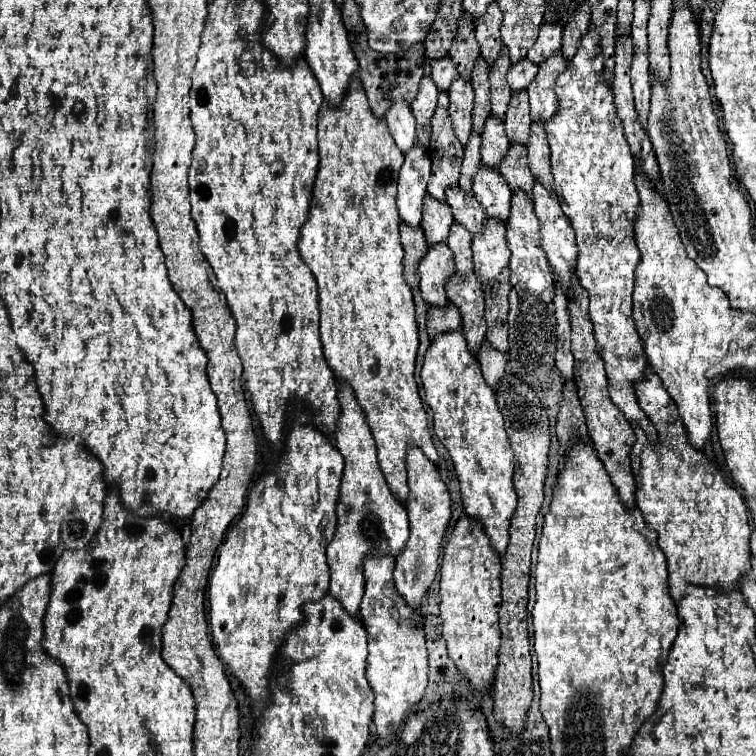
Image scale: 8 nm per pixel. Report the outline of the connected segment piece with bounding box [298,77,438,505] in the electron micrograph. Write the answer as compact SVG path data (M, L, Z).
M360 79L350 81L350 89L340 107L330 107L326 101L318 117L318 149L320 169L310 203L308 223L300 231L300 255L318 281L320 291L320 339L324 357L334 377L346 381L354 389L354 397L366 415L378 449L378 463L384 471L392 495L406 505L408 477L406 453L410 445L418 445L424 455L436 465L438 453L430 437L426 411L422 407L418 385L414 379L414 365L418 355L418 327L414 319L412 291L404 281L402 245L400 245L400 217L396 209L396 181L404 163L394 139L386 131L386 123L376 119L368 107Z

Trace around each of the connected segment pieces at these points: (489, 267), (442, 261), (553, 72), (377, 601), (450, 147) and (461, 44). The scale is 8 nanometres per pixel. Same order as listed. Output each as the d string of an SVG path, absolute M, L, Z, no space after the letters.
M486 221L486 231L472 239L474 253L474 269L482 283L482 289L488 291L498 283L498 275L508 267L510 249L506 243L506 227L504 223Z
M440 243L438 247L430 247L426 257L420 261L420 291L422 299L430 307L446 307L446 283L454 275L454 257L452 251L446 247L446 243Z
M560 51L550 55L550 59L546 59L546 63L540 63L540 71L538 71L536 79L532 81L532 85L528 87L530 115L532 115L534 123L536 121L548 123L556 115L558 97L554 93L554 81L564 71L566 71L566 61L562 59Z
M366 557L364 559L364 577L366 577L366 593L360 603L360 615L364 619L364 627L368 631L368 667L366 679L376 695L374 717L376 733L380 739L392 737L410 707L418 705L424 697L424 689L428 683L428 655L424 645L424 631L414 625L414 613L400 599L394 579L392 579L392 557Z
M438 95L438 105L432 117L432 137L430 137L430 159L432 159L432 175L428 183L428 195L436 201L446 201L446 189L458 187L460 165L464 157L464 149L458 143L450 117L448 117L448 95Z
M466 19L458 21L458 35L450 47L450 57L458 69L458 75L464 81L470 81L472 67L480 57L480 45L474 37L474 23L466 23Z

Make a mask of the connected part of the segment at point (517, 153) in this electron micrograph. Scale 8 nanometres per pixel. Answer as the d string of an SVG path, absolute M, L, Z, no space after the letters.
M510 147L510 155L506 155L506 163L502 163L500 171L512 191L524 191L528 199L532 201L532 187L534 187L534 177L530 175L528 169L528 159L526 159L526 147Z

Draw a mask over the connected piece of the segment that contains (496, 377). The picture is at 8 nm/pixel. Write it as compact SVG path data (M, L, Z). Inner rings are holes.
M488 341L482 343L480 347L480 353L478 353L478 363L482 367L482 373L484 373L484 379L486 383L496 389L496 385L500 383L500 379L504 377L504 367L506 367L506 357L504 353L496 351L494 347L490 347Z

